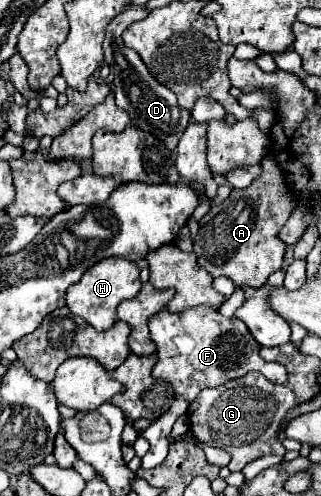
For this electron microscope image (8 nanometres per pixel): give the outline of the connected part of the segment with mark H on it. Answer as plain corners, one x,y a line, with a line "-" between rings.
106,258
94,266
90,266
90,270
84,272
82,280
68,288
66,302
68,302
68,308
76,316
84,318
90,326
94,326
98,330
106,330
116,322
116,306
122,300
134,298
138,294
140,286
142,286
140,270
134,262
130,262
126,258

